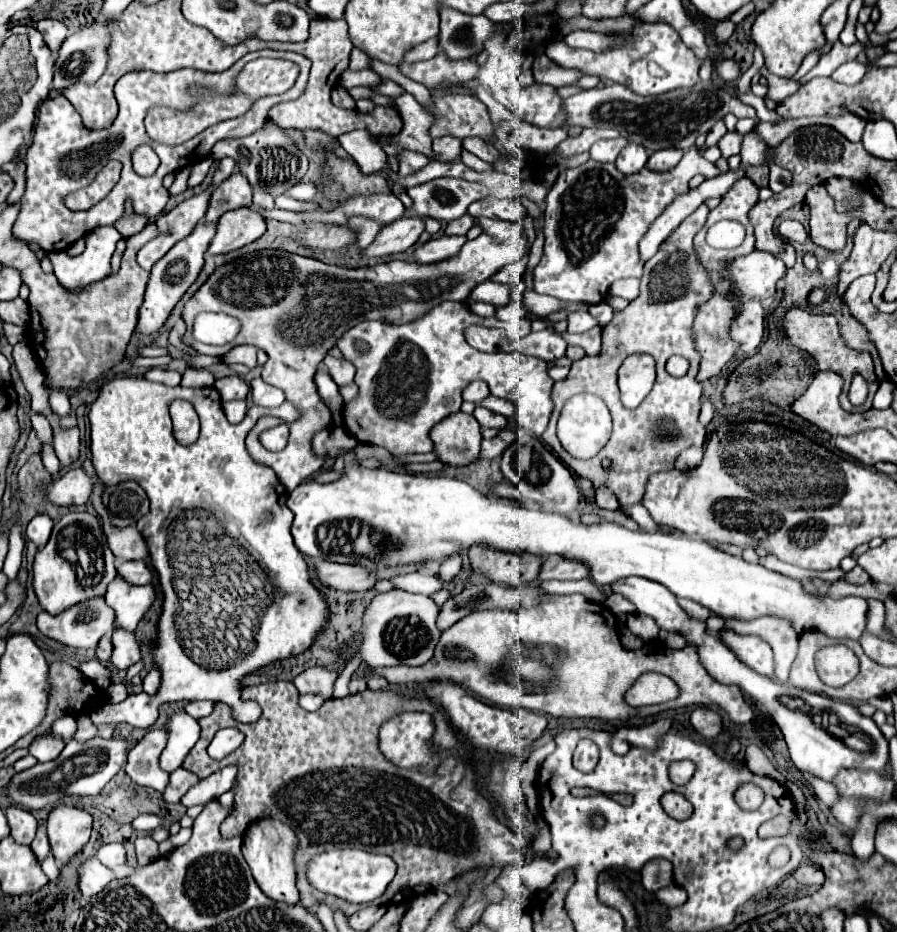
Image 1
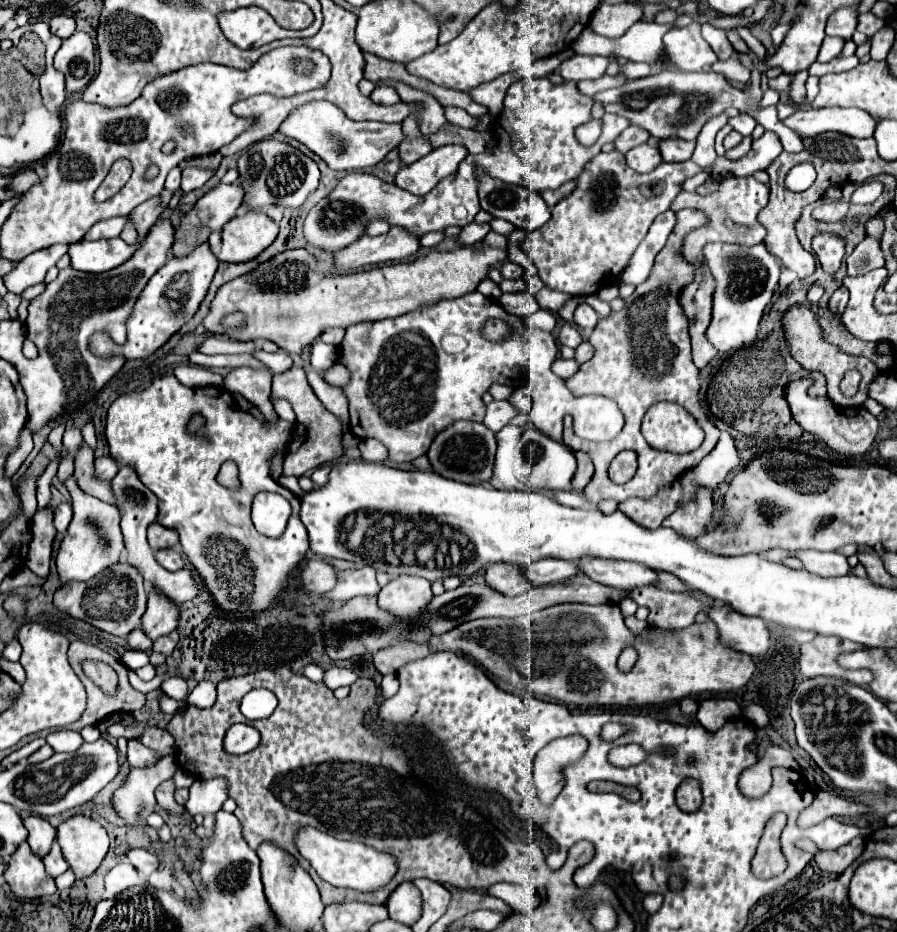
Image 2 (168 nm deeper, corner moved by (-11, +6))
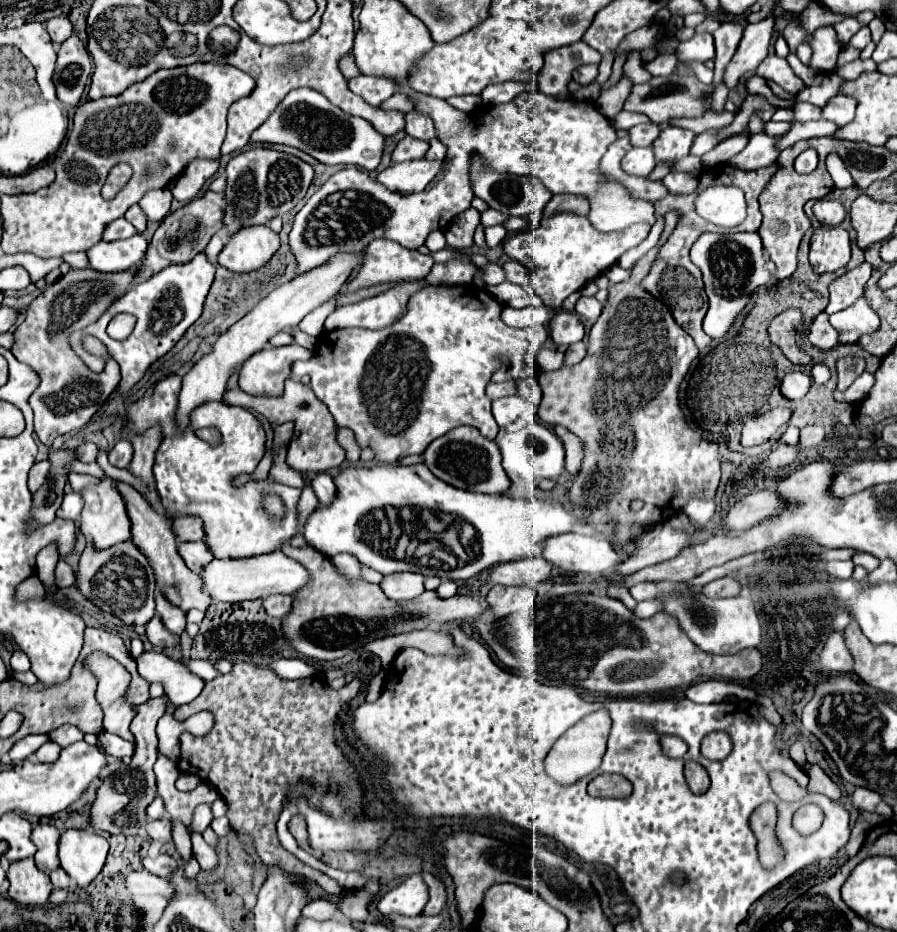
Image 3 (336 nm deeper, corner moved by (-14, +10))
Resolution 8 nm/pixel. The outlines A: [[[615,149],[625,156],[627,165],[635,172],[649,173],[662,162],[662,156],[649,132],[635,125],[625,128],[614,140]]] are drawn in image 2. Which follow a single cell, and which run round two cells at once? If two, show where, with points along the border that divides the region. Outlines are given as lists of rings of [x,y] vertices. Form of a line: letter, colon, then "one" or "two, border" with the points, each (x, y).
A: two, border (650, 140), (632, 147), (623, 154)

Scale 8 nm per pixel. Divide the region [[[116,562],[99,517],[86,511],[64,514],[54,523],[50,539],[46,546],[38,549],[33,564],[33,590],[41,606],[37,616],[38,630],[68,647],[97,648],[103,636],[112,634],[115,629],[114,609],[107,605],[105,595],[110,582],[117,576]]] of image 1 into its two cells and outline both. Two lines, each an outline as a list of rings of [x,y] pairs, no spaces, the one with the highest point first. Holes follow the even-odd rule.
[[[86,511],[67,512],[54,523],[46,546],[38,549],[35,556],[33,590],[41,610],[61,614],[82,601],[105,596],[110,582],[117,576],[116,562],[101,519]]]
[[[105,596],[93,597],[82,601],[75,606],[70,606],[61,614],[52,615],[46,610],[41,610],[37,616],[38,630],[48,638],[62,643],[68,647],[80,649],[94,649],[98,647],[105,634],[113,633],[115,629],[115,613],[107,605]]]

